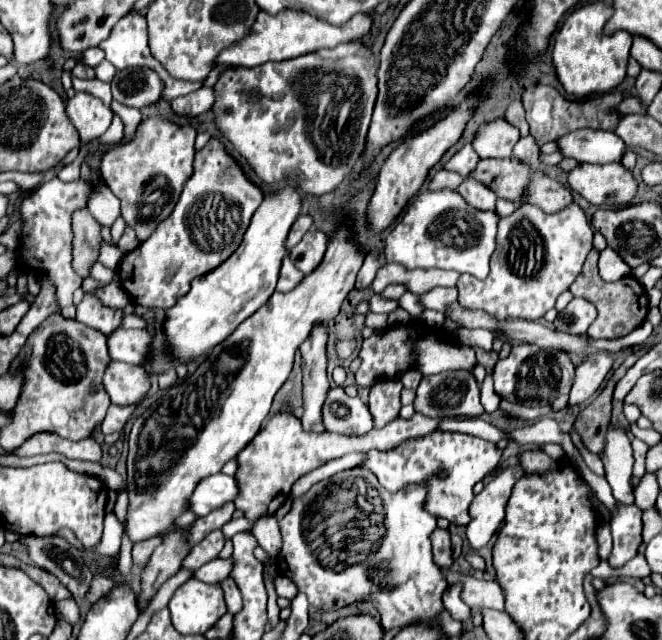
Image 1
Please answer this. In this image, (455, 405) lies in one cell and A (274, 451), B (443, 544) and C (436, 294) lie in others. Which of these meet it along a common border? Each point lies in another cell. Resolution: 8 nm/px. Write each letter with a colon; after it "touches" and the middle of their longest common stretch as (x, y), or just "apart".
A: touches (428, 415)
B: apart
C: apart

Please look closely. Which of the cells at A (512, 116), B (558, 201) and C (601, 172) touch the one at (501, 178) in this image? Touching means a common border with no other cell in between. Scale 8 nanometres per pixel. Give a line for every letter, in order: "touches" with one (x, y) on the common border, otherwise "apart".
A: apart
B: touches (529, 185)
C: apart

